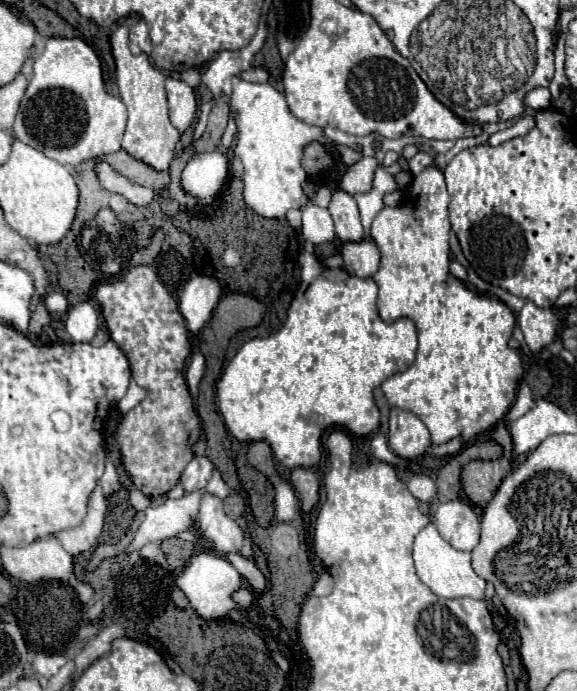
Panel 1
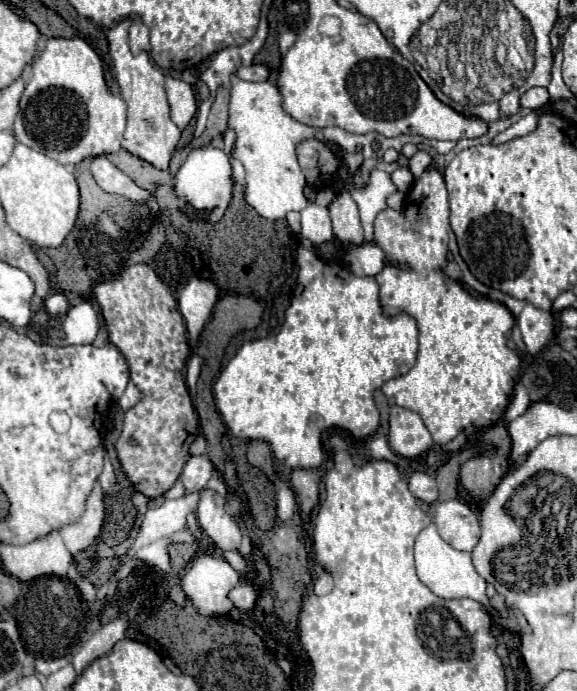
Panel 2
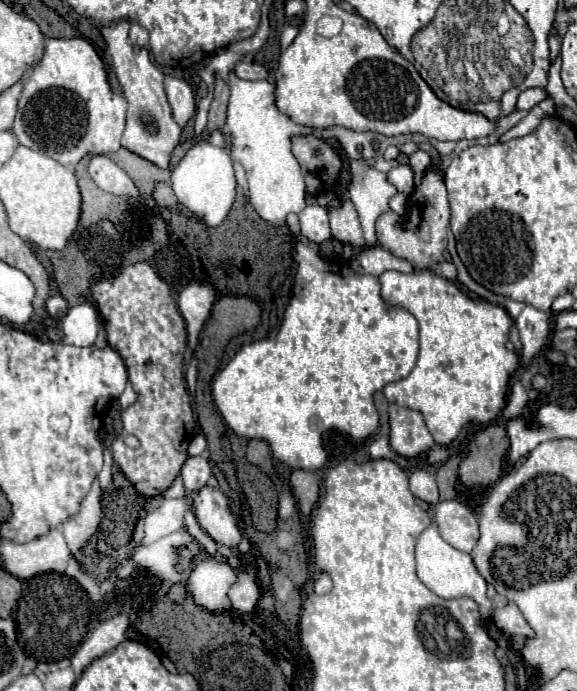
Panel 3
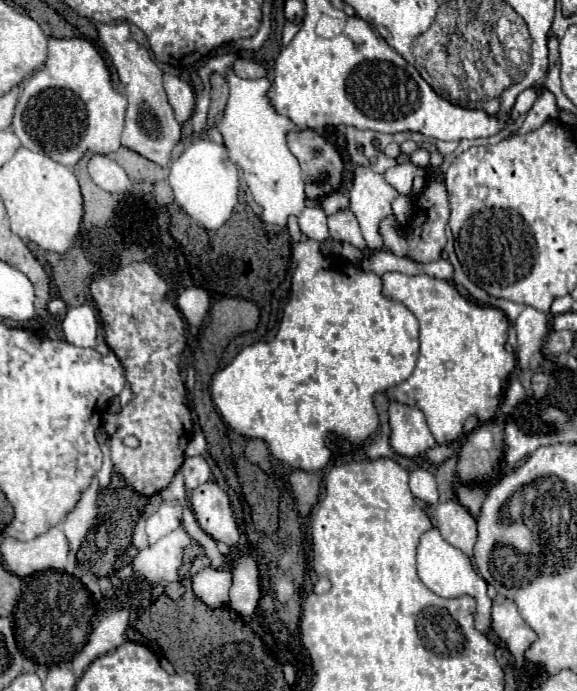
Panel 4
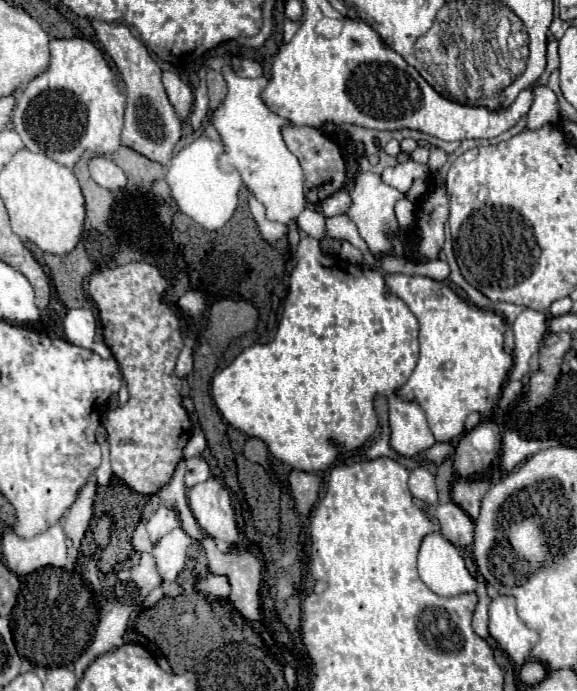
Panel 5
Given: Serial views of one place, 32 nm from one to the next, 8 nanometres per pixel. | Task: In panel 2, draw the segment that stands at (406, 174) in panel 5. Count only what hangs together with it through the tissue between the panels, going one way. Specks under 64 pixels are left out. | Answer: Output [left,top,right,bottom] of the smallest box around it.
[390,168,414,192]

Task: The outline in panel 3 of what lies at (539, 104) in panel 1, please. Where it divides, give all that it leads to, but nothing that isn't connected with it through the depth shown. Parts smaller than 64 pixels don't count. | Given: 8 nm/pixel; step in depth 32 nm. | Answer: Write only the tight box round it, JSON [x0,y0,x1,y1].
[516,88,546,110]

